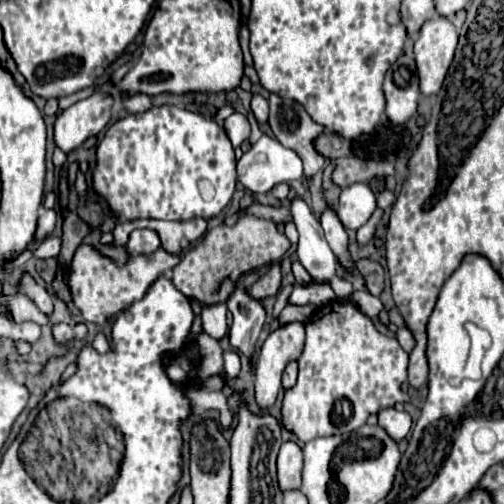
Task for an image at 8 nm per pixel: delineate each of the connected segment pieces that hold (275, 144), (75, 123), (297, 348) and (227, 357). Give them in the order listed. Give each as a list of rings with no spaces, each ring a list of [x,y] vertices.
[[[266,134],[238,160],[238,182],[252,194],[270,192],[280,182],[300,180],[302,174],[300,156]]]
[[[98,92],[82,102],[76,102],[74,106],[62,110],[56,118],[56,124],[54,124],[54,144],[56,148],[60,148],[62,152],[72,152],[76,148],[80,148],[90,136],[96,136],[110,120],[110,100],[106,100],[106,92]]]
[[[288,324],[270,332],[262,344],[262,352],[256,364],[256,402],[262,410],[268,410],[280,390],[280,378],[284,366],[290,360],[298,360],[304,348],[304,324]]]
[[[236,350],[224,352],[224,370],[230,378],[234,378],[240,372],[240,354]]]

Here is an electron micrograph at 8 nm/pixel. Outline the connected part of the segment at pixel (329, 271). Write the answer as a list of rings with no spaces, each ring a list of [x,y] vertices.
[[[294,200],[292,206],[292,218],[298,228],[300,240],[298,240],[298,260],[306,268],[306,272],[320,282],[328,282],[338,296],[350,296],[352,288],[346,280],[338,278],[338,258],[334,256],[332,248],[328,246],[322,226],[318,224],[318,218],[312,214],[312,210],[302,200]]]

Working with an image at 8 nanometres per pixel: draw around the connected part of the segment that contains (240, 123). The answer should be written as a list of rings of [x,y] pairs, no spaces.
[[[240,112],[232,114],[230,118],[224,120],[224,130],[230,138],[230,142],[234,144],[234,148],[238,148],[244,140],[248,140],[250,136],[250,124],[248,124],[248,118]]]

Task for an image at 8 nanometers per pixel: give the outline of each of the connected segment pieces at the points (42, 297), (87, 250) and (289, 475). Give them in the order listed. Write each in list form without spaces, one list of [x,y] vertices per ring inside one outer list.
[[[24,276],[24,282],[22,282],[22,292],[32,298],[36,302],[36,306],[44,312],[44,314],[50,314],[52,312],[52,298],[50,294],[40,286],[36,284],[30,276]]]
[[[78,246],[72,266],[70,266],[70,276],[68,276],[74,306],[80,310],[80,316],[84,320],[104,324],[106,320],[110,320],[112,316],[116,316],[130,304],[134,304],[136,300],[142,300],[146,296],[146,292],[150,290],[150,286],[160,276],[170,272],[180,260],[182,260],[182,256],[170,254],[164,248],[158,248],[154,254],[134,256],[134,258],[130,258],[130,262],[126,266],[116,266],[112,260],[100,256],[90,246]]]
[[[284,442],[278,454],[278,484],[280,490],[298,490],[302,484],[302,448],[296,442]]]

